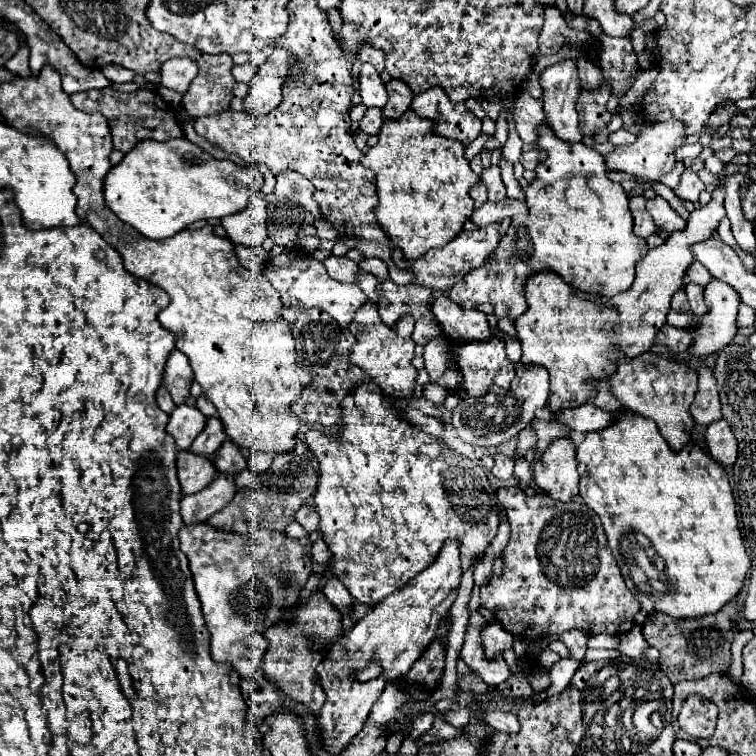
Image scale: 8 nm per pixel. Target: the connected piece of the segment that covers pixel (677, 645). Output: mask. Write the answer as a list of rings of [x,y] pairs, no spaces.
[[[740,596],[734,598],[718,614],[702,618],[670,618],[666,614],[650,614],[642,626],[644,640],[660,652],[660,670],[672,684],[680,680],[700,680],[712,672],[728,672],[730,666],[730,644],[738,632],[740,622]]]

